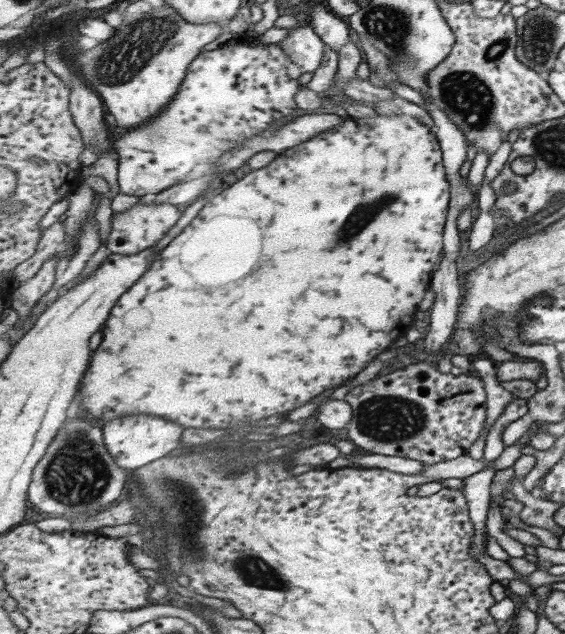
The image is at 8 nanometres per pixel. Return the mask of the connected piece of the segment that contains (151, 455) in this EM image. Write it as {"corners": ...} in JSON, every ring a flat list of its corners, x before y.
{"corners":[[147,414,126,415,103,424,106,447,109,448,118,465,129,471,145,467,148,463,164,458,166,454,176,450,182,442,184,430,186,430,184,426,172,422,170,419,166,420,164,417]]}

